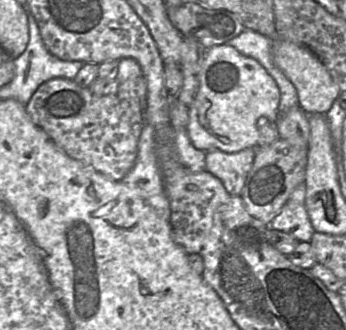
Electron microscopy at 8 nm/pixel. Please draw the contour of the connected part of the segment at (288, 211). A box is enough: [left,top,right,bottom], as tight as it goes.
[269,184,316,242]

